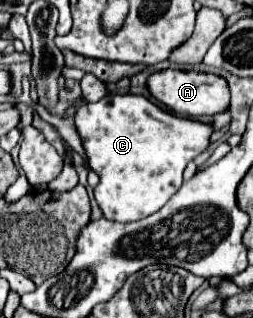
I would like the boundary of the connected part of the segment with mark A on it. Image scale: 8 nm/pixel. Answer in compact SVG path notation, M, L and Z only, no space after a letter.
M161 70L161 72L155 72L147 80L147 88L159 102L163 102L175 114L189 116L189 118L215 116L217 112L223 112L229 106L229 98L231 98L227 80L223 76L207 74L207 72L193 72L193 70Z

